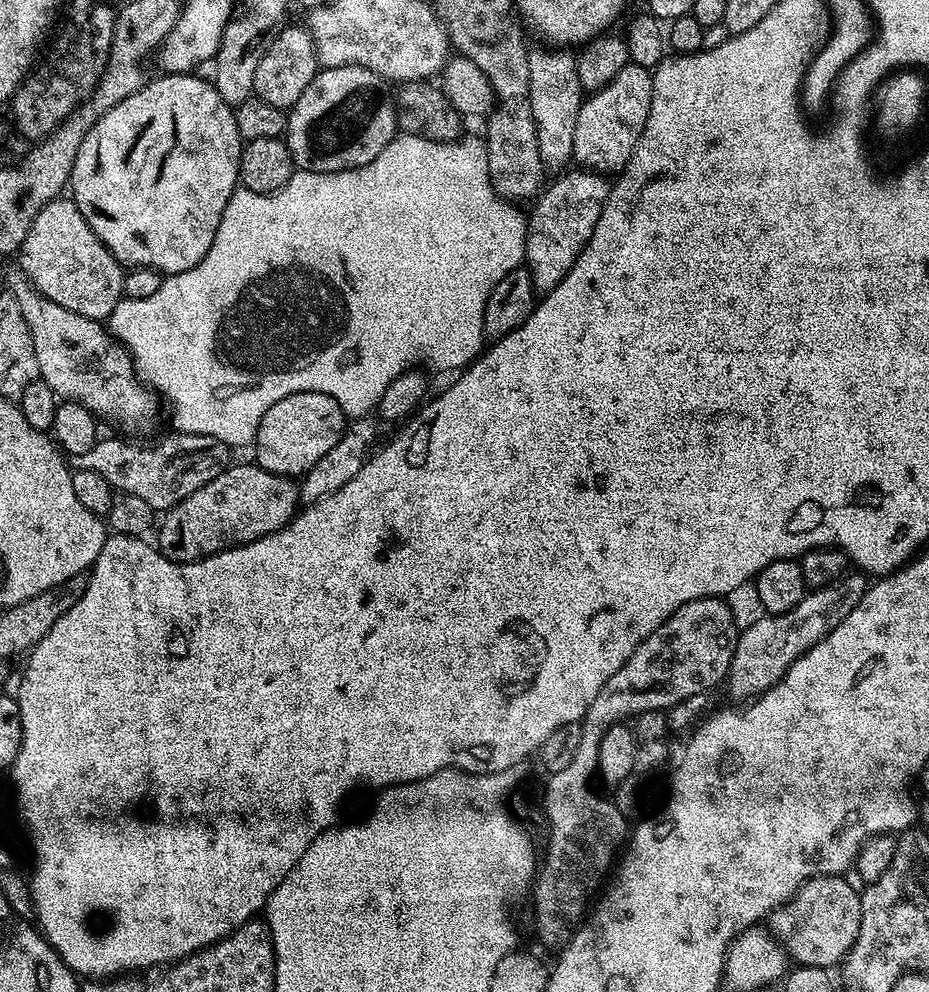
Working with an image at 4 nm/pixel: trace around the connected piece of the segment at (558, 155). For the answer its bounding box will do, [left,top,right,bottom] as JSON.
[528,46,582,169]

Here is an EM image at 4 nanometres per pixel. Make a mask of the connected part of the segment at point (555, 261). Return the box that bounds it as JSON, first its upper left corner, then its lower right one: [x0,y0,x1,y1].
[524,170,609,294]

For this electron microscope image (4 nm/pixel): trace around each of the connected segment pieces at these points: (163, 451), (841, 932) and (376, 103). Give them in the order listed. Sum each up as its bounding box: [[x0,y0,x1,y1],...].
[[75,431,234,510],[770,875,860,970],[286,64,398,172]]

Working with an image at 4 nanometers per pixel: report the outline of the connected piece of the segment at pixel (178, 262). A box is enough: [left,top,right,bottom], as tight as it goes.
[70,74,242,276]

